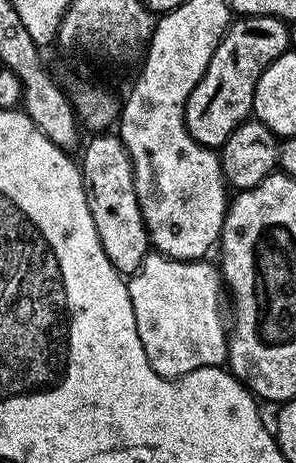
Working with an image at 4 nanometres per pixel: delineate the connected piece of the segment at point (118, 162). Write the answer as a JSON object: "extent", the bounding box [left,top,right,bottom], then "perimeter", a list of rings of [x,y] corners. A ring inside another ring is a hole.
{"extent":[81,134,149,274],"perimeter":[[[95,134],[90,138],[81,152],[81,171],[87,185],[93,226],[97,226],[97,238],[101,238],[101,246],[112,266],[121,274],[130,274],[136,272],[149,255],[149,233],[135,189],[135,168],[118,135]]]}

